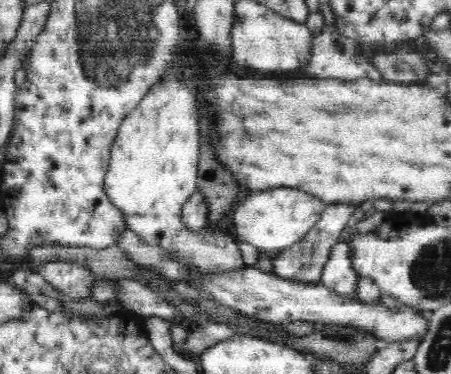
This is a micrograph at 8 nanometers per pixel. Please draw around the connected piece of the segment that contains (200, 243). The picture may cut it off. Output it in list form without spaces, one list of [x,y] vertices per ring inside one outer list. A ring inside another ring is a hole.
[[[174,76],[172,82],[158,82],[150,88],[136,108],[127,114],[117,132],[110,151],[110,164],[104,175],[103,187],[108,198],[127,219],[127,228],[135,232],[146,244],[174,252],[172,260],[195,266],[202,273],[227,275],[228,271],[243,270],[244,260],[235,237],[212,227],[188,231],[182,221],[183,204],[197,188],[200,158],[201,132],[198,124],[198,102],[192,94],[192,86],[182,82],[182,76]]]

